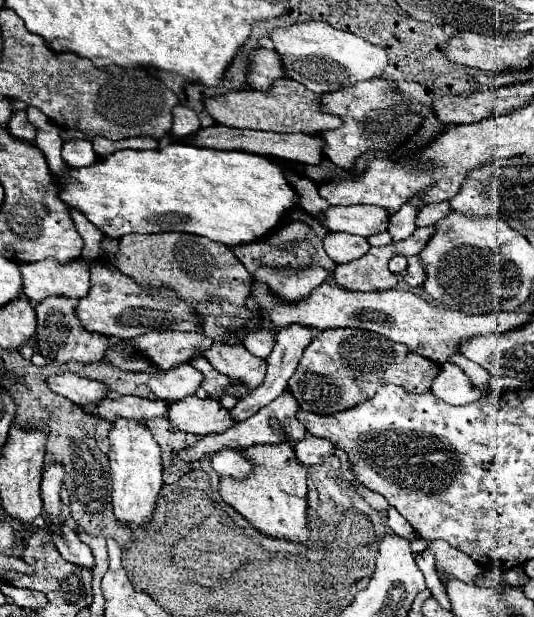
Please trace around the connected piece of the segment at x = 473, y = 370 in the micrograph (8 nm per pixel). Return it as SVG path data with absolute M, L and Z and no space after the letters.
M455 354L455 356L451 356L451 362L457 364L457 366L471 378L471 382L473 382L475 386L479 386L479 388L487 388L487 386L489 386L489 382L491 382L491 374L489 374L485 368L481 368L479 364L471 362L471 360L465 358L463 354Z

